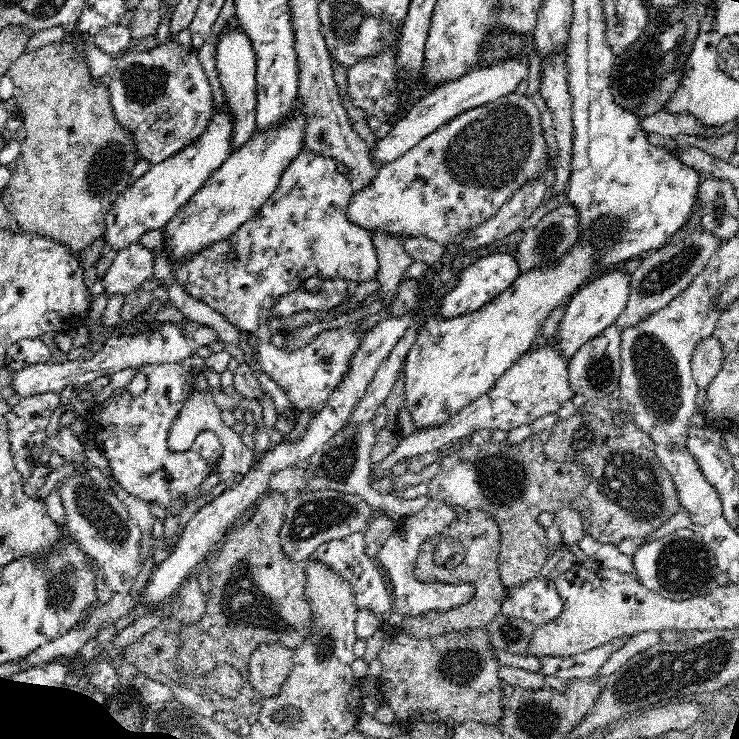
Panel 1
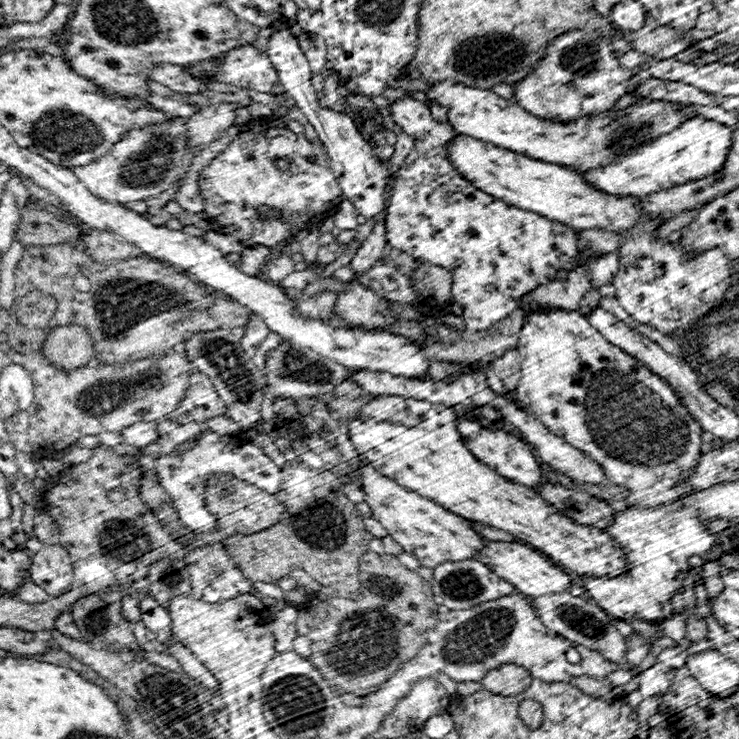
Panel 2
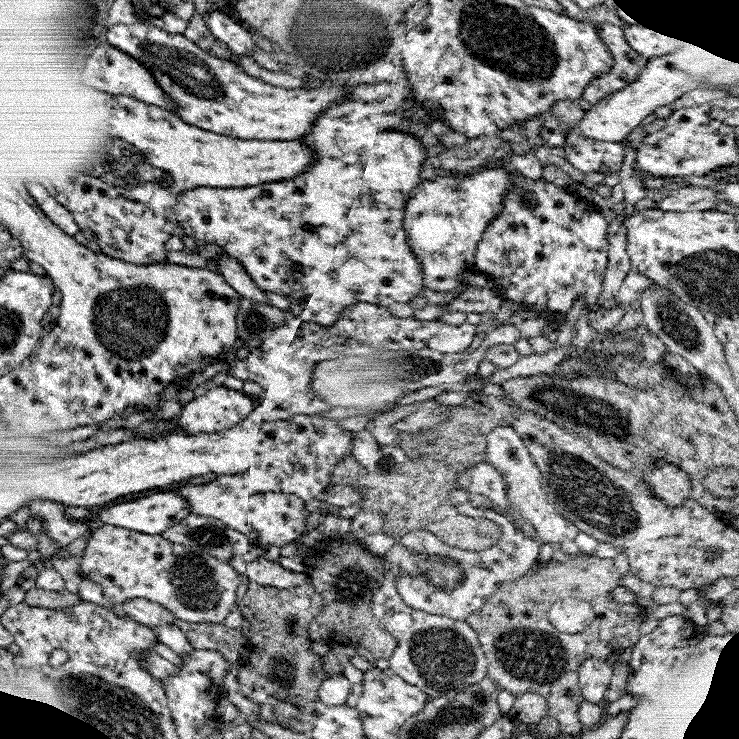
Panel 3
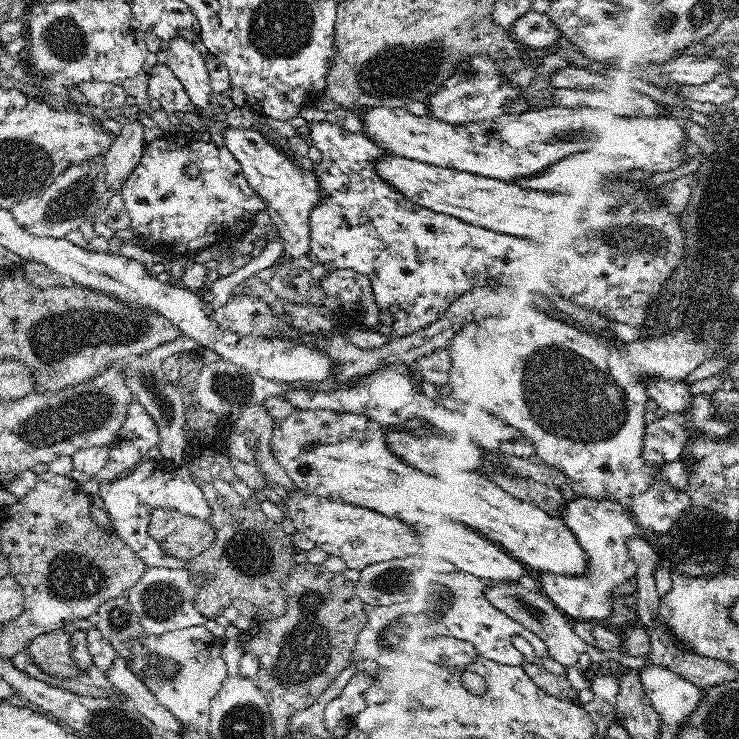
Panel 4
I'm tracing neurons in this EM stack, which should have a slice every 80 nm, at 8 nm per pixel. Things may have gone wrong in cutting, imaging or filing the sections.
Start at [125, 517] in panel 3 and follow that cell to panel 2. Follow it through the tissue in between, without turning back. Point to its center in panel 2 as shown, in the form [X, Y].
[533, 574]

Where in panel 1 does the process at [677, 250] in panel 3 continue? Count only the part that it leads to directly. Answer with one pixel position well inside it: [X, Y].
[31, 600]

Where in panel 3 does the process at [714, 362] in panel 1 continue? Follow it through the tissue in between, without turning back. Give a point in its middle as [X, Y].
[145, 613]

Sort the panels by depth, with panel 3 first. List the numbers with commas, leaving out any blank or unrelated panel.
3, 4, 2, 1

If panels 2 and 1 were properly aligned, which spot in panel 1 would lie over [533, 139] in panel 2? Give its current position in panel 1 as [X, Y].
[206, 152]

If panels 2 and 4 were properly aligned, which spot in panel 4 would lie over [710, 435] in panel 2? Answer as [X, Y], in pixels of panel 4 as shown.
[648, 403]

